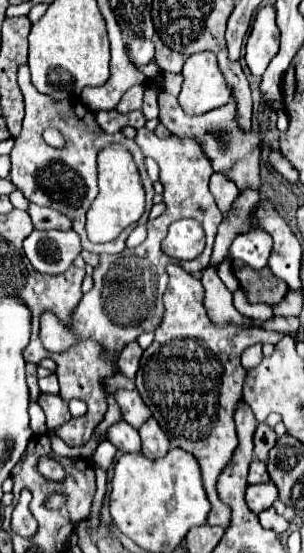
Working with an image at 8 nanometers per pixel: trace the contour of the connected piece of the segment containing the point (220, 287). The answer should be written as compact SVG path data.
M207 267L201 283L205 287L205 299L203 305L207 309L209 319L217 325L217 327L225 327L229 323L235 323L239 327L247 327L247 319L241 317L237 313L237 309L233 307L233 299L231 299L231 291L223 285L223 281L217 277L215 267Z

